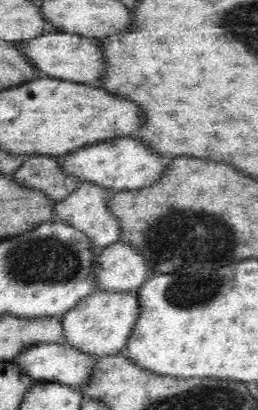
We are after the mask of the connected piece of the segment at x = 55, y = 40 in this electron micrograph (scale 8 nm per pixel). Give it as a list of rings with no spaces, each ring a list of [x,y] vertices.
[[[48,31],[28,41],[20,42],[19,47],[28,59],[44,76],[85,84],[99,84],[105,72],[105,56],[103,56],[102,40]]]

